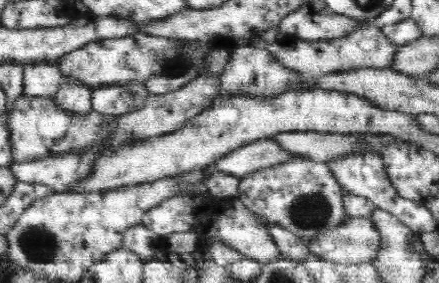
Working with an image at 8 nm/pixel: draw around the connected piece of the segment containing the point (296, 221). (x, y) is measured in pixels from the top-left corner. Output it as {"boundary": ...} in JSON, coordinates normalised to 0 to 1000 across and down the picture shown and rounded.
{"boundary":[[[674,555],[656,572],[617,587],[549,625],[544,675],[538,693],[547,714],[622,792],[672,827],[688,845],[708,848],[768,806],[790,767],[784,731],[779,657],[772,657],[745,572],[715,572],[704,558]]]}

